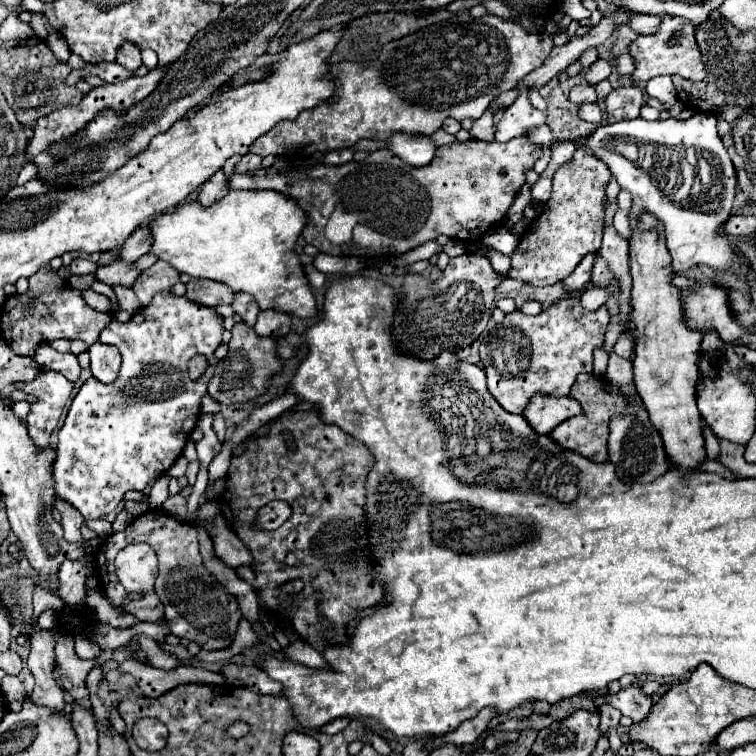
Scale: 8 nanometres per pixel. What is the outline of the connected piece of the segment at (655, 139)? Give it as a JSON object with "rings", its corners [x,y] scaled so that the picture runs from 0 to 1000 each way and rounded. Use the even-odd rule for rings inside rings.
{"rings":[[[921,149],[910,160],[852,160],[849,155],[794,168],[772,192],[796,210],[823,250],[836,255],[833,298],[841,300],[847,282],[865,282],[881,300],[881,321],[889,337],[892,361],[910,358],[918,351],[937,351],[942,356],[966,356],[984,366],[995,358],[971,340],[963,313],[955,308],[958,292],[966,287],[974,255],[974,229],[968,210],[947,176],[944,149]],[[823,194],[841,194],[841,213],[831,210]],[[926,210],[931,218],[931,245],[926,237]]]}

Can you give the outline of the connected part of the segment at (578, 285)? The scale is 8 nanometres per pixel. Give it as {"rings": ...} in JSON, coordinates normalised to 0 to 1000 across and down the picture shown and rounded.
{"rings":[[[778,335],[778,337],[767,345],[767,351],[759,356],[759,361],[757,361],[751,369],[746,369],[746,377],[749,377],[751,382],[767,385],[770,380],[775,380],[775,374],[780,372],[780,361],[783,361],[783,351],[786,351],[786,340],[788,340],[788,335]]]}

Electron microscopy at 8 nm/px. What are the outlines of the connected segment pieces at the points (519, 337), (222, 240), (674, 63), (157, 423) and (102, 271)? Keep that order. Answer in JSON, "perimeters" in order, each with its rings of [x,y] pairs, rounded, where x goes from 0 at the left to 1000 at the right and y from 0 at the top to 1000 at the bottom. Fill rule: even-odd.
{"perimeters":[[[[746,393],[709,419],[693,417],[685,409],[672,414],[664,427],[659,427],[653,435],[648,435],[640,443],[640,448],[635,454],[635,472],[640,480],[648,522],[672,546],[690,546],[693,536],[698,536],[701,525],[709,520],[749,525],[767,493],[783,493],[783,467],[788,459],[796,459],[799,438],[802,438],[804,427],[807,427],[807,417],[804,417],[802,406],[794,406],[786,414],[775,411],[767,403],[765,393]]],[[[304,253],[296,263],[286,266],[278,274],[251,269],[233,274],[233,279],[228,282],[212,284],[201,295],[204,321],[198,335],[209,337],[209,343],[222,345],[238,361],[246,361],[251,366],[283,369],[307,382],[336,390],[344,409],[365,409],[370,414],[392,417],[397,422],[410,422],[421,414],[418,396],[389,335],[389,324],[405,295],[405,282],[386,261],[370,258],[365,253]]],[[[878,22],[873,30],[873,44],[849,46],[833,60],[833,73],[841,83],[836,97],[839,110],[854,110],[870,99],[899,99],[910,107],[929,107],[934,102],[931,83],[926,78],[926,67],[918,52],[918,33],[905,28],[902,22]]],[[[209,385],[209,388],[201,393],[201,398],[198,398],[193,406],[185,406],[183,414],[177,414],[175,422],[167,425],[167,427],[156,427],[156,425],[151,422],[148,430],[143,430],[143,435],[138,435],[138,438],[132,440],[130,451],[136,455],[152,456],[157,462],[159,470],[161,470],[159,499],[156,499],[156,504],[148,507],[148,509],[132,509],[127,501],[116,501],[116,504],[108,509],[108,515],[103,517],[103,522],[98,525],[95,538],[93,538],[93,544],[90,544],[90,552],[87,552],[87,557],[85,557],[85,562],[82,562],[79,573],[77,573],[77,581],[79,581],[79,583],[77,583],[77,594],[74,594],[74,597],[77,597],[77,607],[74,607],[74,612],[71,612],[74,657],[79,657],[79,660],[95,665],[95,668],[111,681],[111,687],[132,687],[132,684],[148,679],[148,676],[159,668],[159,663],[164,660],[164,655],[167,655],[169,649],[175,649],[175,647],[177,647],[177,649],[190,649],[201,636],[206,636],[212,628],[217,628],[217,626],[228,618],[228,612],[238,604],[238,599],[241,599],[241,594],[243,594],[243,589],[246,589],[246,583],[249,583],[249,575],[246,575],[246,573],[249,573],[249,557],[257,557],[257,565],[259,565],[259,560],[262,560],[262,552],[265,552],[265,528],[275,520],[275,504],[278,504],[278,499],[280,499],[280,493],[283,493],[283,480],[288,480],[288,475],[283,472],[283,464],[286,464],[288,456],[294,454],[294,440],[296,440],[294,419],[291,419],[280,406],[257,401],[257,398],[251,398],[249,393],[233,393],[233,390],[228,390],[228,385]],[[257,470],[270,470],[270,472],[275,472],[275,475],[278,475],[278,483],[280,483],[262,504],[254,504],[254,501],[249,499],[249,478],[251,478]]],[[[153,343],[146,351],[130,353],[127,366],[140,374],[140,377],[164,377],[164,380],[175,380],[177,369],[185,364],[188,358],[183,358],[180,353],[175,353],[175,348],[167,348],[161,343]]]]}

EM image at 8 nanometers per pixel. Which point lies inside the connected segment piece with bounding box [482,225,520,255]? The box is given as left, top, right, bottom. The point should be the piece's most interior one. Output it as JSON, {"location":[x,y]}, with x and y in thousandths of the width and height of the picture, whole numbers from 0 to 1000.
{"location":[663,316]}

